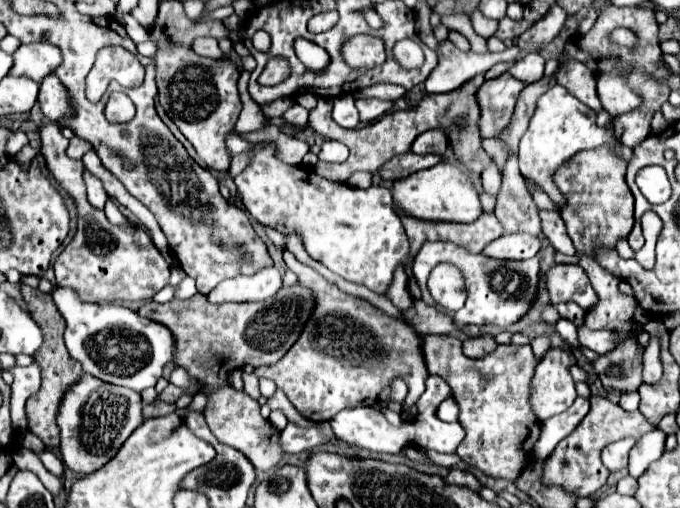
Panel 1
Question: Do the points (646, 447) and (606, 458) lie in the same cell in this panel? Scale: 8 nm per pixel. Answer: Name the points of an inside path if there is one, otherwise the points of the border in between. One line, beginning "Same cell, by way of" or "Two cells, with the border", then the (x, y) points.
Two cells, with the border (626, 471), (628, 469), (630, 451), (631, 448), (633, 448), (633, 446), (636, 444), (636, 439)

